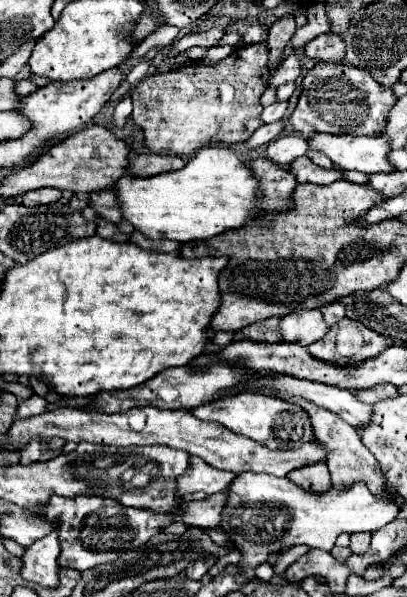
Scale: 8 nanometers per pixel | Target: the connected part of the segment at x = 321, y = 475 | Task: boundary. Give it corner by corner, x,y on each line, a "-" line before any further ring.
324,461
296,469
292,473
288,473
288,479
292,479
292,483
296,483
298,487
302,487
304,491
312,491
312,493
324,493
332,489
332,481
330,481
330,473

